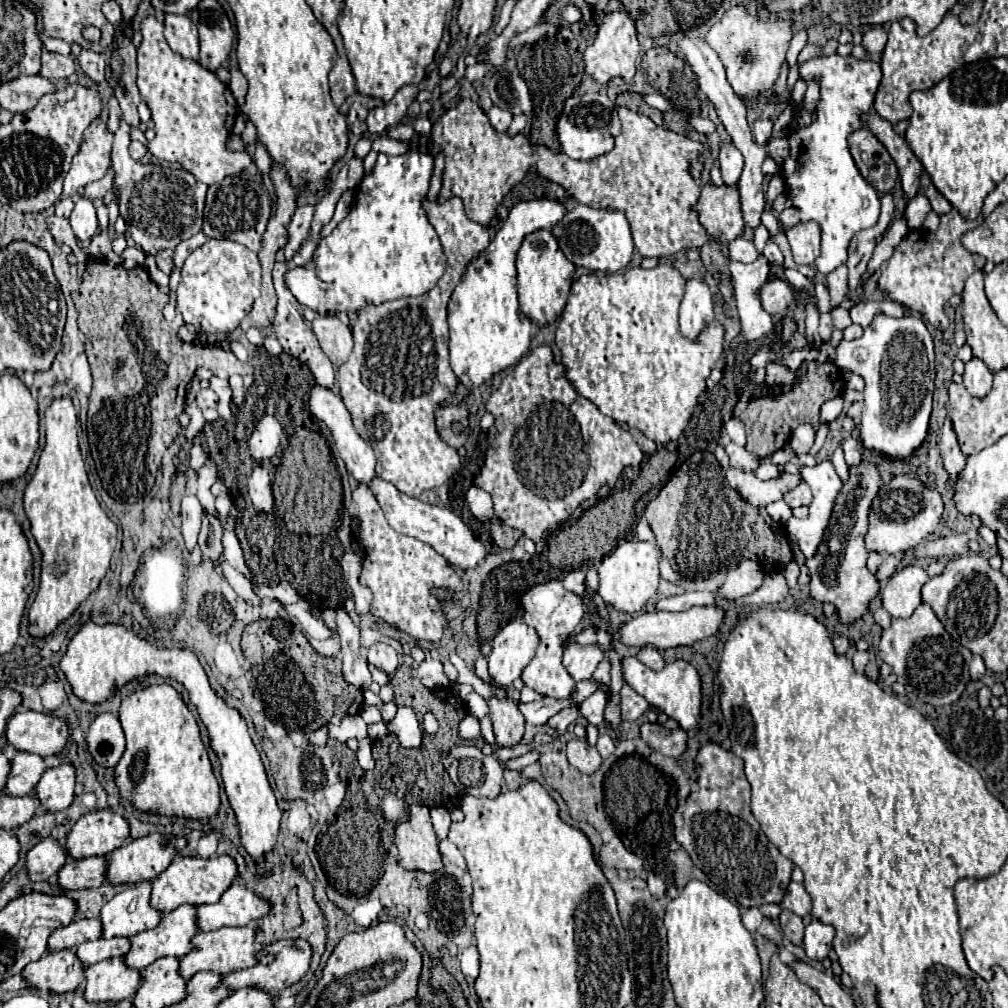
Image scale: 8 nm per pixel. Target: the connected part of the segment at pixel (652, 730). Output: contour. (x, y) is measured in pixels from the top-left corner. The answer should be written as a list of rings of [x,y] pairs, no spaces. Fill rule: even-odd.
[[[642,724],[640,726],[640,738],[656,752],[670,756],[670,758],[680,758],[686,750],[686,732],[680,730],[666,730],[660,724]]]

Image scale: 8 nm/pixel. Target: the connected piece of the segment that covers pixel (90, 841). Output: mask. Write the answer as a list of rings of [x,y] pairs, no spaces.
[[[110,810],[84,814],[66,836],[66,854],[82,860],[88,856],[108,856],[130,836],[128,822]]]

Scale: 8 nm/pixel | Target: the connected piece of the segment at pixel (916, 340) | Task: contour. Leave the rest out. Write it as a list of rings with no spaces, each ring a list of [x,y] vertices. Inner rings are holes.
[[[876,316],[858,340],[842,340],[834,362],[850,374],[864,378],[864,410],[860,418],[860,442],[886,460],[910,458],[926,440],[934,392],[934,344],[920,316]]]

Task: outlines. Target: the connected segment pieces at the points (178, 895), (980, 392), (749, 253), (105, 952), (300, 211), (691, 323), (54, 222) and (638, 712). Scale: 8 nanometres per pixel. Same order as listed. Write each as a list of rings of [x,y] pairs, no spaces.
[[[218,856],[218,858],[176,858],[162,874],[158,874],[152,880],[152,894],[150,894],[150,906],[160,912],[172,912],[174,908],[182,904],[214,904],[220,900],[222,892],[232,884],[236,878],[238,868],[234,858],[230,856]]]
[[[972,358],[966,364],[964,386],[976,398],[984,398],[990,392],[990,388],[992,388],[992,372],[988,372],[988,368],[986,368],[986,364],[982,360]]]
[[[736,238],[734,242],[730,242],[730,260],[740,260],[740,262],[756,260],[754,242],[744,240],[744,238]]]
[[[98,938],[98,940],[92,940],[92,942],[84,942],[76,948],[76,958],[84,964],[84,966],[90,966],[90,964],[96,964],[100,960],[106,960],[106,958],[114,958],[114,956],[124,956],[124,952],[128,952],[128,944],[130,940],[128,938]]]
[[[298,206],[292,220],[286,226],[288,232],[288,242],[284,246],[286,252],[286,262],[292,262],[292,256],[300,250],[302,242],[310,238],[310,222],[312,222],[314,208],[312,206]]]
[[[688,280],[686,294],[680,304],[680,332],[688,340],[696,340],[698,334],[714,320],[712,292],[702,280]]]
[[[52,214],[52,216],[46,218],[46,224],[48,224],[50,234],[52,234],[56,240],[62,240],[62,242],[70,244],[72,248],[78,246],[78,244],[76,244],[76,238],[72,236],[72,228],[70,228],[70,224],[68,224],[66,218],[58,218],[58,216]]]
[[[622,686],[622,720],[638,720],[646,710],[658,710],[650,706],[646,700],[642,700],[640,694],[636,694],[630,686]]]

